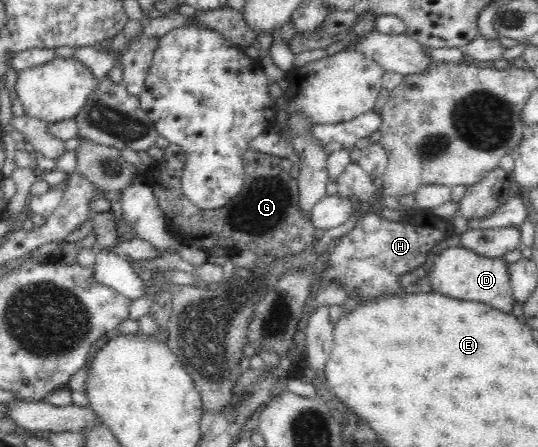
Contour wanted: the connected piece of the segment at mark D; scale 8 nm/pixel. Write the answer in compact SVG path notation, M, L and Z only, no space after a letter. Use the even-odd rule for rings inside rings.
M459 244L448 246L435 256L432 269L425 274L425 277L434 292L450 298L484 303L502 312L510 313L518 311L518 306L512 297L508 265L503 257L480 256L477 252L472 252Z

